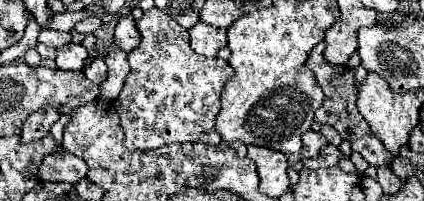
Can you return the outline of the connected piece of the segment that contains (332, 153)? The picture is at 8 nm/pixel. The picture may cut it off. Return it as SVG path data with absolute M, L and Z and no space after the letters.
M327 144L319 152L319 156L315 156L315 158L301 158L301 164L305 168L309 168L309 170L319 170L319 168L335 166L339 160L341 160L341 150L335 148L335 146L331 146L331 144Z

